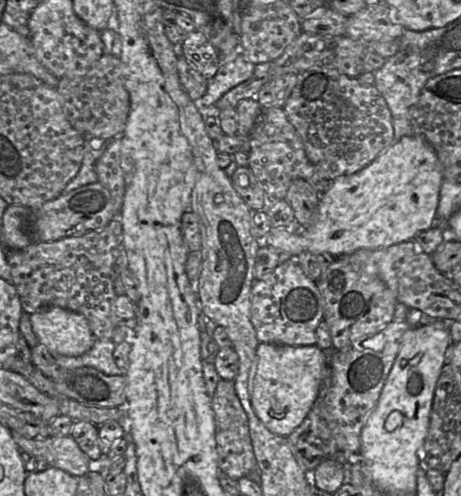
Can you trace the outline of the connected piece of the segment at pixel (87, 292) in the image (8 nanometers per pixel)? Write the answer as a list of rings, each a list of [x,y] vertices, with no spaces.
[[[107,227],[89,231],[81,236],[64,237],[52,242],[32,242],[18,250],[6,250],[6,260],[10,266],[11,283],[20,299],[23,311],[32,314],[46,306],[58,306],[82,314],[96,339],[111,340],[116,328],[112,322],[112,304],[117,296],[114,290],[114,266],[121,254],[122,242]]]

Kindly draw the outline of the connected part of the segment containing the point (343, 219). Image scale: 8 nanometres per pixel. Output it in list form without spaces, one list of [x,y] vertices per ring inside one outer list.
[[[416,135],[404,136],[360,171],[332,180],[329,189],[320,195],[316,219],[312,225],[297,232],[272,227],[261,241],[277,249],[281,255],[297,257],[302,252],[311,252],[329,258],[351,254],[359,249],[381,249],[412,241],[418,233],[436,224],[443,179],[442,165],[432,147]]]

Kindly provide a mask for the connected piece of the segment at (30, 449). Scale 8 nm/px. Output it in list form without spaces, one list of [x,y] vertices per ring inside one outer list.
[[[11,431],[11,434],[21,451],[45,460],[50,467],[61,469],[77,478],[89,470],[90,460],[70,435],[28,439],[16,431]]]

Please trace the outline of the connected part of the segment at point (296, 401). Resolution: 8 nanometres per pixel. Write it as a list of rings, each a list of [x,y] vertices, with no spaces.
[[[260,342],[258,365],[251,392],[251,404],[259,420],[272,433],[287,437],[310,412],[327,372],[328,353],[318,347],[274,345]]]

